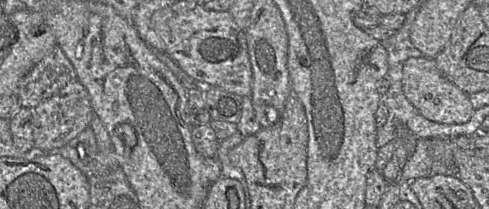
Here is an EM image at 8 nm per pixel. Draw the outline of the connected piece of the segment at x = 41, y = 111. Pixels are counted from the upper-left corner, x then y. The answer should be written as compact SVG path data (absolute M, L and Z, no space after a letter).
M78 80L69 83L57 94L32 109L34 148L57 153L59 148L90 127L93 116L89 95L84 86Z

